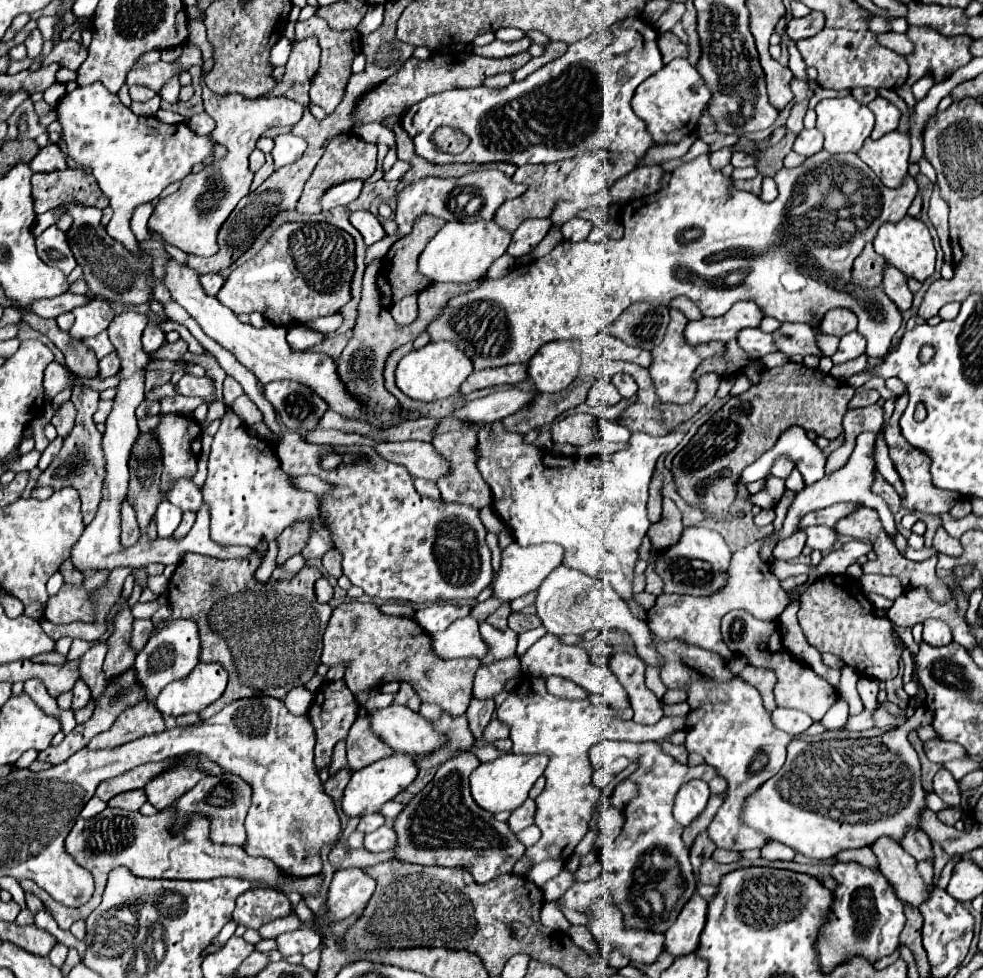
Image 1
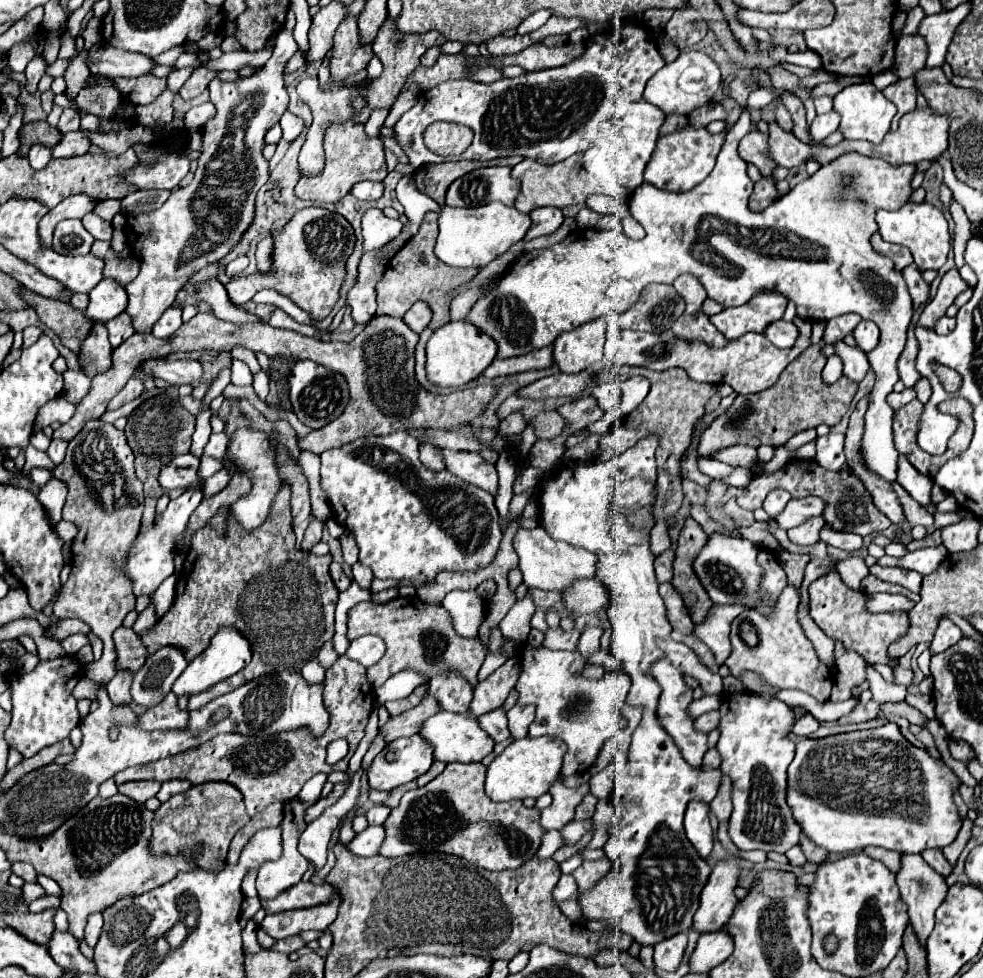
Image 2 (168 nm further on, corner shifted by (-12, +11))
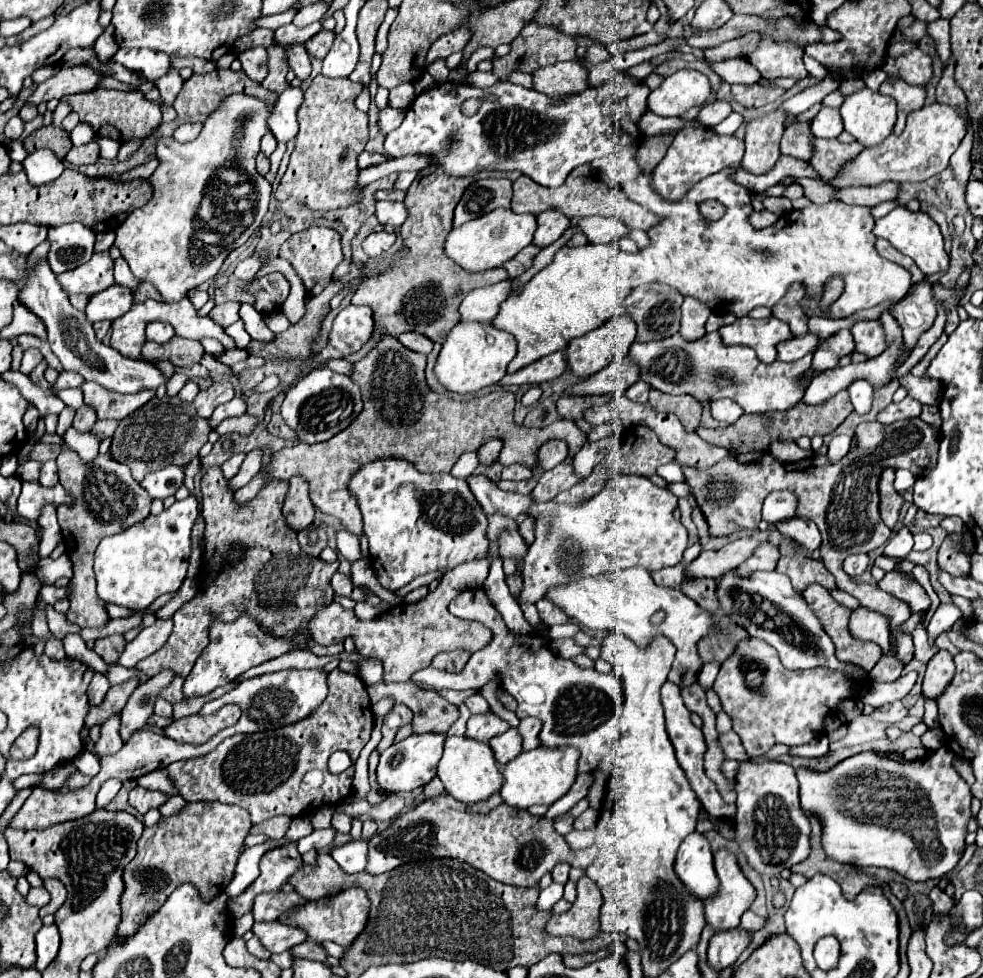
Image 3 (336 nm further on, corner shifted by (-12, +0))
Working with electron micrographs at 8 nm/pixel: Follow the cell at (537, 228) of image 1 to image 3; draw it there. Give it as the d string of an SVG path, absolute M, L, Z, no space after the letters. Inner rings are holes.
M554 209L544 211L538 215L538 229L534 233L534 245L538 247L548 247L554 241L560 239L560 235L570 227L570 219Z

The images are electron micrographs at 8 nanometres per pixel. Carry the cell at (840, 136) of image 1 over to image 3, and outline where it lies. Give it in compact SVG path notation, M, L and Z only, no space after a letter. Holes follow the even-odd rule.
M862 89L848 95L840 107L844 129L866 149L882 143L896 123L896 103L878 91Z

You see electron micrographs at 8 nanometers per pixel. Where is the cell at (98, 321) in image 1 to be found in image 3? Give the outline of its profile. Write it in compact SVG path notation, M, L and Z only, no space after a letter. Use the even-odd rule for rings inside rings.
M112 285L90 297L86 317L90 323L114 321L120 315L128 313L130 307L132 307L132 291L122 285Z

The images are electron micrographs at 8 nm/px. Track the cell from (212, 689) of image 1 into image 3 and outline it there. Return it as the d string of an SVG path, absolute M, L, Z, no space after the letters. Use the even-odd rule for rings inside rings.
M240 617L234 623L212 623L210 645L202 651L194 669L186 677L184 687L182 687L184 697L188 699L188 697L208 695L216 687L228 685L238 675L246 673L248 669L252 669L264 661L270 661L282 653L288 653L290 649L306 649L306 647L308 647L308 643L306 643L304 635L296 635L294 639L276 639L276 637L264 633L250 617Z

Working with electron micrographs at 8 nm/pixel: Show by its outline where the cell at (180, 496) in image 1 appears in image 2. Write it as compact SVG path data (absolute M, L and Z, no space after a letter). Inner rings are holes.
M180 454L174 456L168 464L162 466L160 474L158 474L158 482L164 490L172 490L178 486L198 486L200 480L196 476L198 472L198 464L200 460L192 454Z

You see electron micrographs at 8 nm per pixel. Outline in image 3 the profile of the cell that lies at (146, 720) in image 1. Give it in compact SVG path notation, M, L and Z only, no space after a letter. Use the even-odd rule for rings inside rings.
M226 705L220 711L202 717L202 715L190 715L178 721L172 721L168 727L164 727L164 735L178 741L178 743L192 743L202 745L208 739L212 739L218 731L234 725L240 717L240 707Z

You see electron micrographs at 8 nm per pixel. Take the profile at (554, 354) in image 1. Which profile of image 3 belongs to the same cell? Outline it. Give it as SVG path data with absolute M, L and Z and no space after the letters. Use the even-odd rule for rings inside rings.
M618 315L610 321L606 321L604 325L600 325L598 329L578 337L578 339L572 339L566 347L566 361L568 361L568 367L572 369L572 373L576 377L590 377L604 369L616 355L628 355L628 349L630 345L634 343L634 337L636 337L636 325L634 321L630 319L630 315Z

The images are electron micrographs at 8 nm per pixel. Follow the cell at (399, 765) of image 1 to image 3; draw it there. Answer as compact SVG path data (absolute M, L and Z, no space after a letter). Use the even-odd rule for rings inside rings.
M440 733L412 734L408 739L388 747L380 755L380 763L376 769L376 779L380 789L386 793L402 793L402 791L412 791L416 787L426 785L436 775L436 765L442 757L444 739L446 735L440 735Z

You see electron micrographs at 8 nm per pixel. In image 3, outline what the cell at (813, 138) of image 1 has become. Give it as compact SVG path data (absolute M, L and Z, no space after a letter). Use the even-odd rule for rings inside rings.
M822 107L820 113L812 119L810 127L814 137L822 137L822 139L836 139L844 131L838 109L830 109L830 107Z

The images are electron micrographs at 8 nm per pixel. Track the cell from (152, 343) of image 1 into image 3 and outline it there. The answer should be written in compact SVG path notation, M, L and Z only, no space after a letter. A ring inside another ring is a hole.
M154 321L146 327L146 337L148 337L148 341L154 341L154 343L168 343L174 335L176 335L174 327L168 323Z

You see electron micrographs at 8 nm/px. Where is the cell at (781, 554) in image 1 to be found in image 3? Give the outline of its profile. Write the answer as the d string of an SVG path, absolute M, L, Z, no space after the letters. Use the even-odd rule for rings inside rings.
M792 517L786 523L778 523L778 531L790 537L800 547L804 547L806 551L816 551L820 547L820 531L812 521Z

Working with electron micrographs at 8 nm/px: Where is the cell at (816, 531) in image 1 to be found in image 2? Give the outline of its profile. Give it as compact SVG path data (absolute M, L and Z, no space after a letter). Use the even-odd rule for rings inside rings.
M822 528L822 542L826 542L828 546L846 550L850 554L858 552L862 548L862 538L858 534L850 534L850 532L834 532L832 528Z

